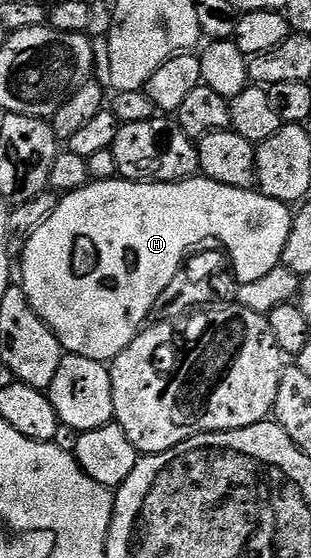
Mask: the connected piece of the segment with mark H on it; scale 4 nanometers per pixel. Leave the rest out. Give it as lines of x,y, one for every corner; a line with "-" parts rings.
120,177
98,183
89,181
76,191
62,194
55,213
51,213
51,217
47,217
47,221
43,221
43,225
39,225
39,229
32,231
24,240
25,248
21,251
19,286
31,301
35,313
39,313
42,321
55,333
55,337
61,343
62,352
79,357
91,357
91,361
108,364
116,355
123,353
123,349
127,349
127,345
131,345
131,341
137,336
138,331
146,326
147,320
152,316
155,301
159,301
159,293
163,293
163,289
167,289
167,285
171,285
171,281
181,270
190,252
208,244
205,243
208,239
218,239
222,243
218,244
228,254
238,284
263,281
263,277
267,277
267,273
271,273
275,268
281,266
283,245
287,245
287,237
291,237
293,217
294,212
291,210
290,204
267,197
261,194
260,190
235,189
231,185
219,185
219,181
211,181
204,177
181,179
178,183
134,181

